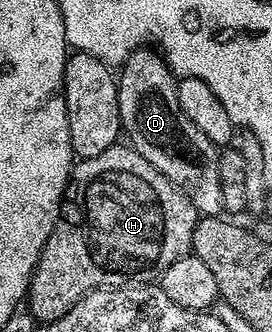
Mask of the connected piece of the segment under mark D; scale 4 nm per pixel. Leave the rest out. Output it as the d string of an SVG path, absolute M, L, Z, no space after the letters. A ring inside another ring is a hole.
M140 48L121 63L117 74L119 83L119 124L126 141L161 176L165 176L180 192L192 202L203 216L215 216L223 210L221 200L220 151L185 116L179 103L179 83L155 48ZM152 49L152 50L151 50ZM123 70L123 71L122 71ZM128 138L128 139L127 139Z

